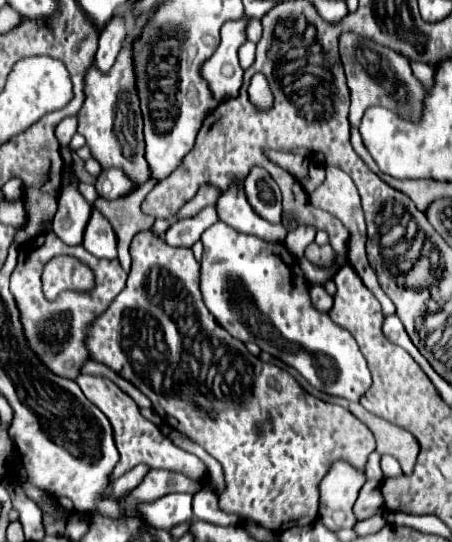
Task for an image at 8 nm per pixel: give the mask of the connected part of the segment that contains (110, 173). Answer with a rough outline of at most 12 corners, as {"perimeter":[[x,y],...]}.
{"perimeter":[[107,169],[97,177],[99,197],[117,199],[131,189],[123,171]]}

